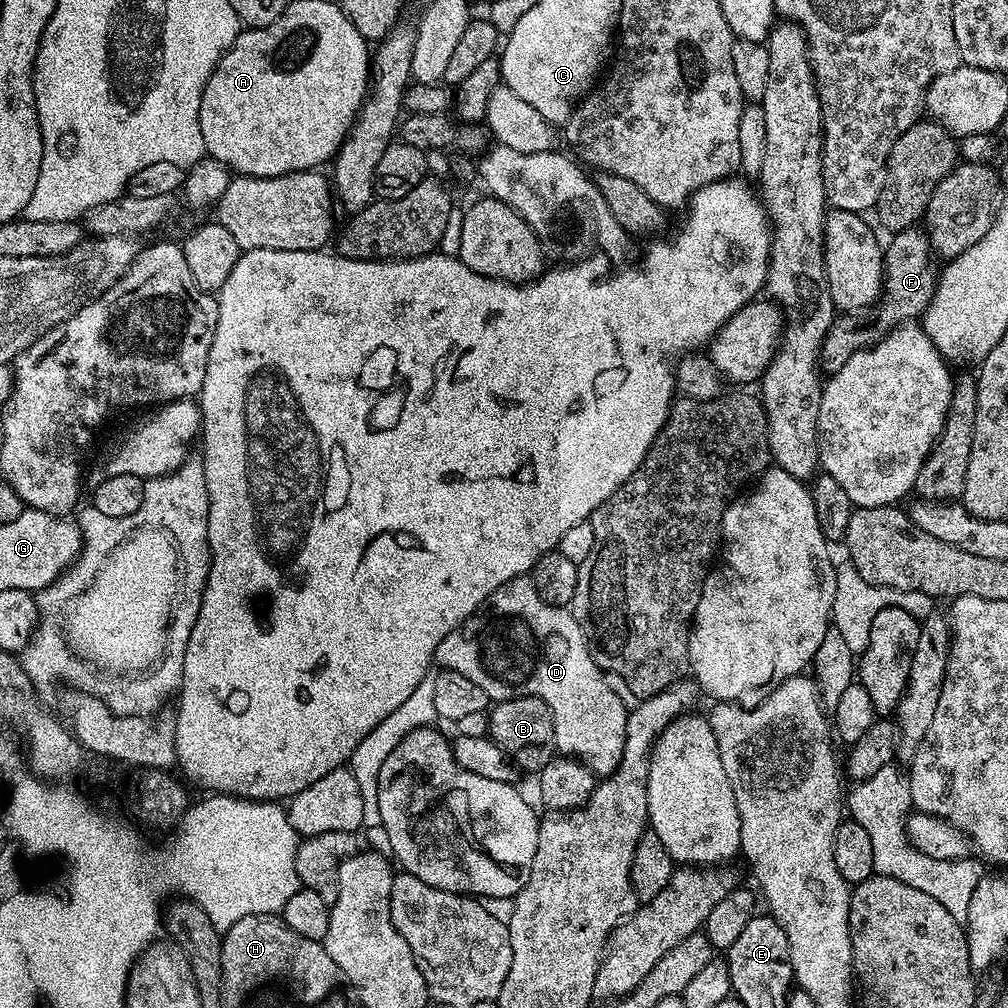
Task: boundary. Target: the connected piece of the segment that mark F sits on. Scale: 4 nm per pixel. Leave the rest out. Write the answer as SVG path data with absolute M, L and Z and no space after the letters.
M913 226L895 233L891 239L889 244L883 245L884 287L878 306L873 307L867 314L846 312L837 315L832 321L822 349L822 368L825 373L842 370L842 366L846 366L846 361L858 354L858 350L877 344L887 332L893 332L901 324L923 317L934 298L938 268L932 265L934 253L928 242L927 231L923 227Z

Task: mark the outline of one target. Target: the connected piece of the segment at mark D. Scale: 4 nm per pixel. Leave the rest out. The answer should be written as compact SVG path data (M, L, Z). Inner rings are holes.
M531 575L519 576L510 582L506 582L502 586L498 586L498 590L494 590L494 594L490 594L490 598L478 609L470 618L466 618L454 630L450 630L450 634L446 634L446 638L442 638L442 642L438 642L438 650L436 651L435 663L441 669L463 674L464 677L470 678L470 682L475 682L477 686L482 686L482 690L486 690L489 701L499 702L502 700L513 700L519 696L537 696L546 702L546 706L550 706L552 717L554 718L554 734L556 735L556 751L568 757L575 757L597 777L607 778L612 775L612 771L618 766L618 762L622 762L622 750L626 746L626 722L628 721L629 709L625 708L622 698L618 698L618 694L614 694L614 690L610 690L605 673L594 662L594 658L588 649L586 638L582 634L582 630L578 626L578 622L573 618L571 611L567 607L556 608L552 604L546 603L538 594L538 590L534 586Z

